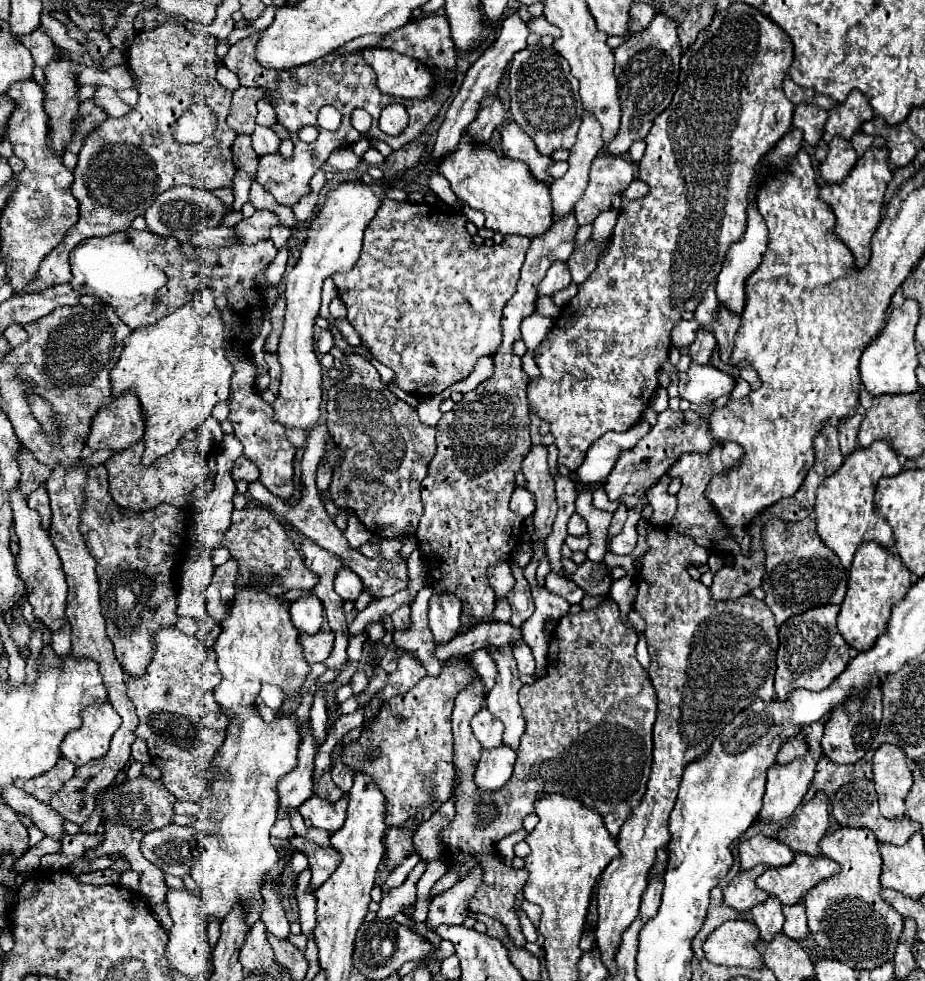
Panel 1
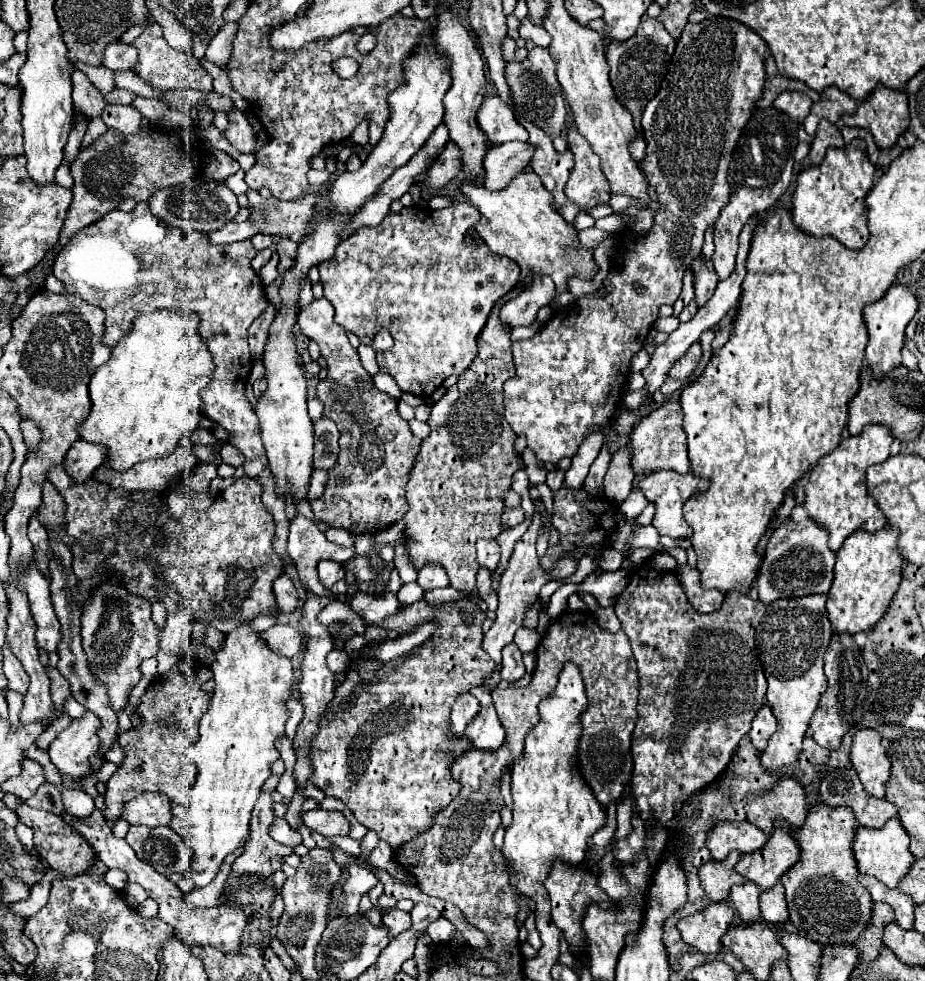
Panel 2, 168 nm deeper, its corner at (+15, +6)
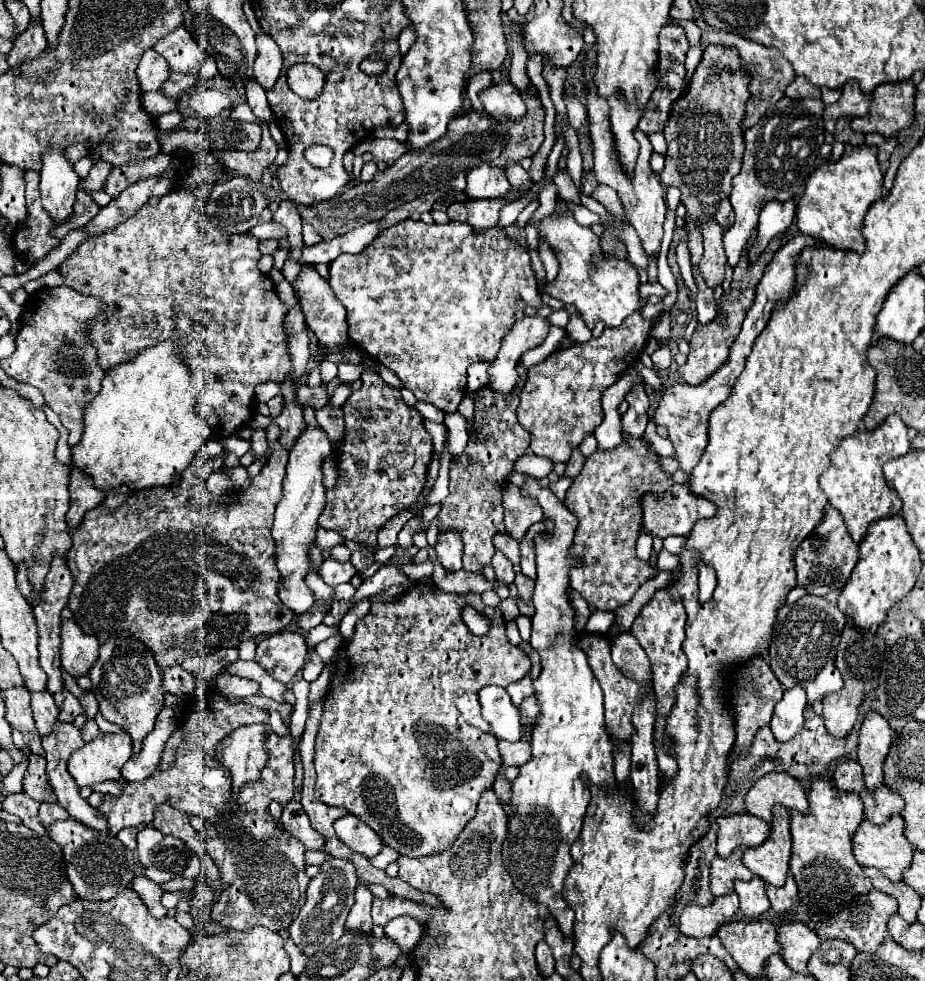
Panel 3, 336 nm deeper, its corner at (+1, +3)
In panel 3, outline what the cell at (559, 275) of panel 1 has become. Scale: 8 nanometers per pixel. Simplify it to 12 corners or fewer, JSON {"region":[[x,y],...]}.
{"region":[[525,316],[503,338],[487,374],[503,396],[517,384],[521,356],[537,348],[549,320]]}

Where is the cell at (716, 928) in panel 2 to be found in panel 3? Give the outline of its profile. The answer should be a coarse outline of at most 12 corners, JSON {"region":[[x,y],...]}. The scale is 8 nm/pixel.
{"region":[[735,892],[709,906],[687,906],[679,930],[693,938],[713,936],[735,916]]}

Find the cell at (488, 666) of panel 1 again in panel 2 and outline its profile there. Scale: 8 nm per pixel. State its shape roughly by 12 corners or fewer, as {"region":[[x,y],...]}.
{"region":[[473,687],[481,711],[463,737],[475,749],[495,751],[505,739],[491,693]]}

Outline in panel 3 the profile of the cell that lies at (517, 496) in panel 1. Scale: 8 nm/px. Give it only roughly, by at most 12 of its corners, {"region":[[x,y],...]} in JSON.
{"region":[[543,522],[533,524],[521,540],[521,572],[527,578],[537,576],[533,536]]}

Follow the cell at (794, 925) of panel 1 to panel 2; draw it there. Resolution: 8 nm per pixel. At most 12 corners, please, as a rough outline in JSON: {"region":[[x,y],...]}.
{"region":[[777,883],[761,893],[761,917],[769,923],[789,919],[785,889]]}

